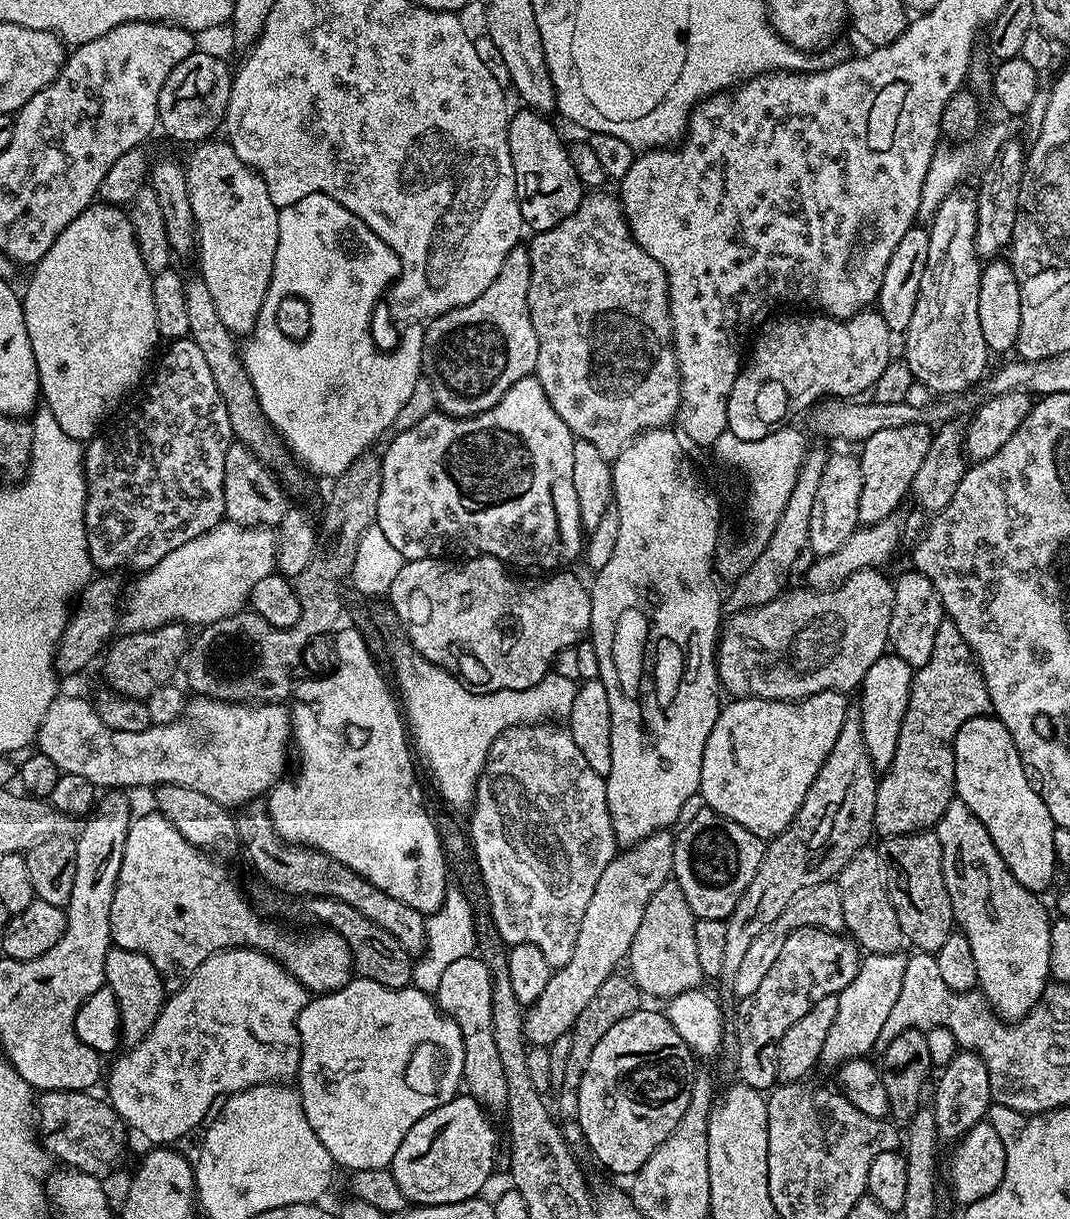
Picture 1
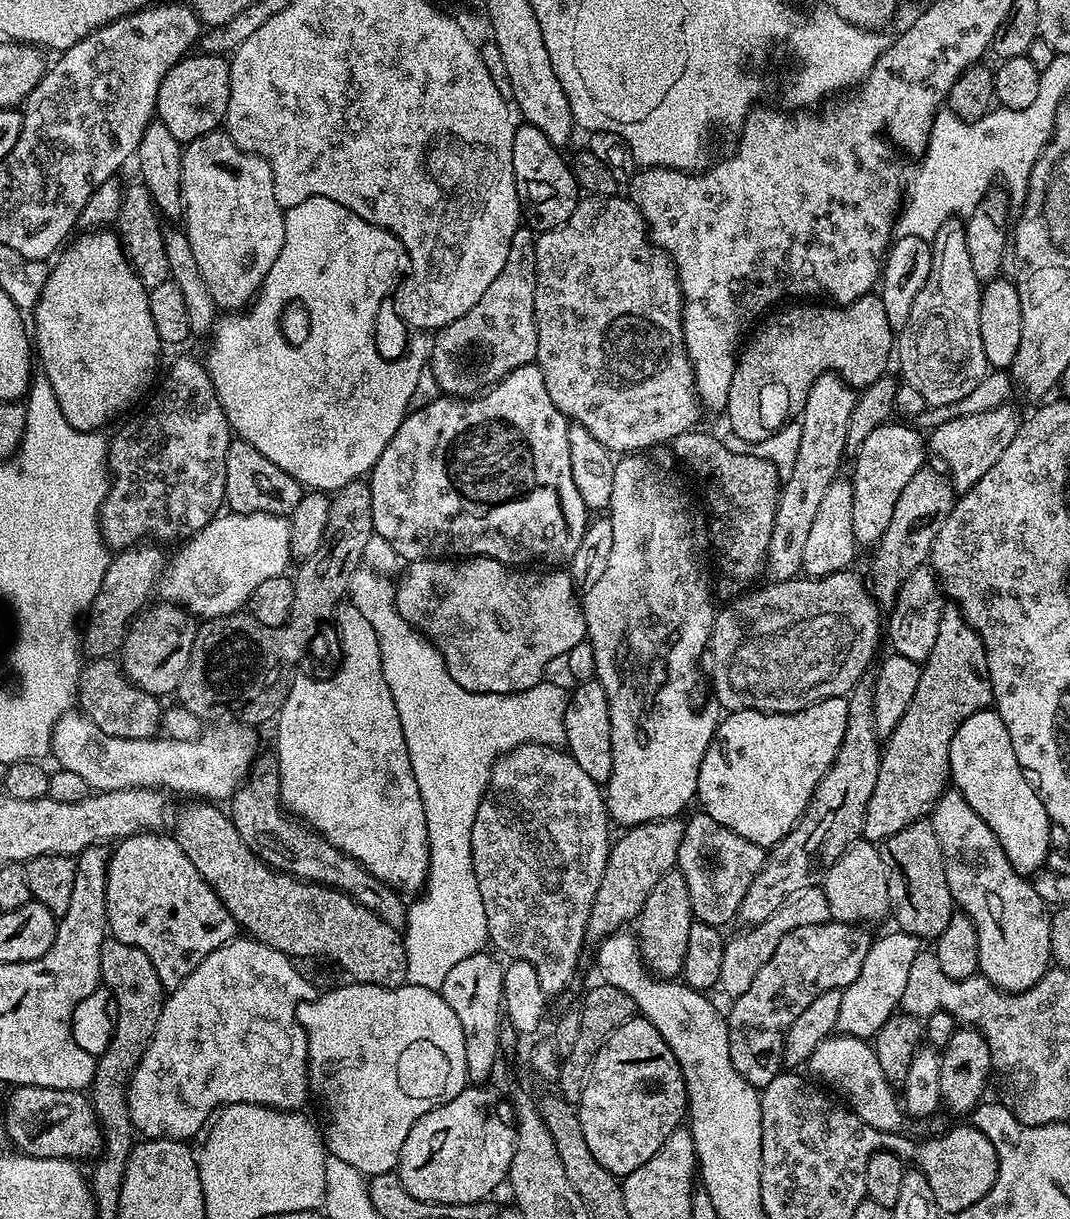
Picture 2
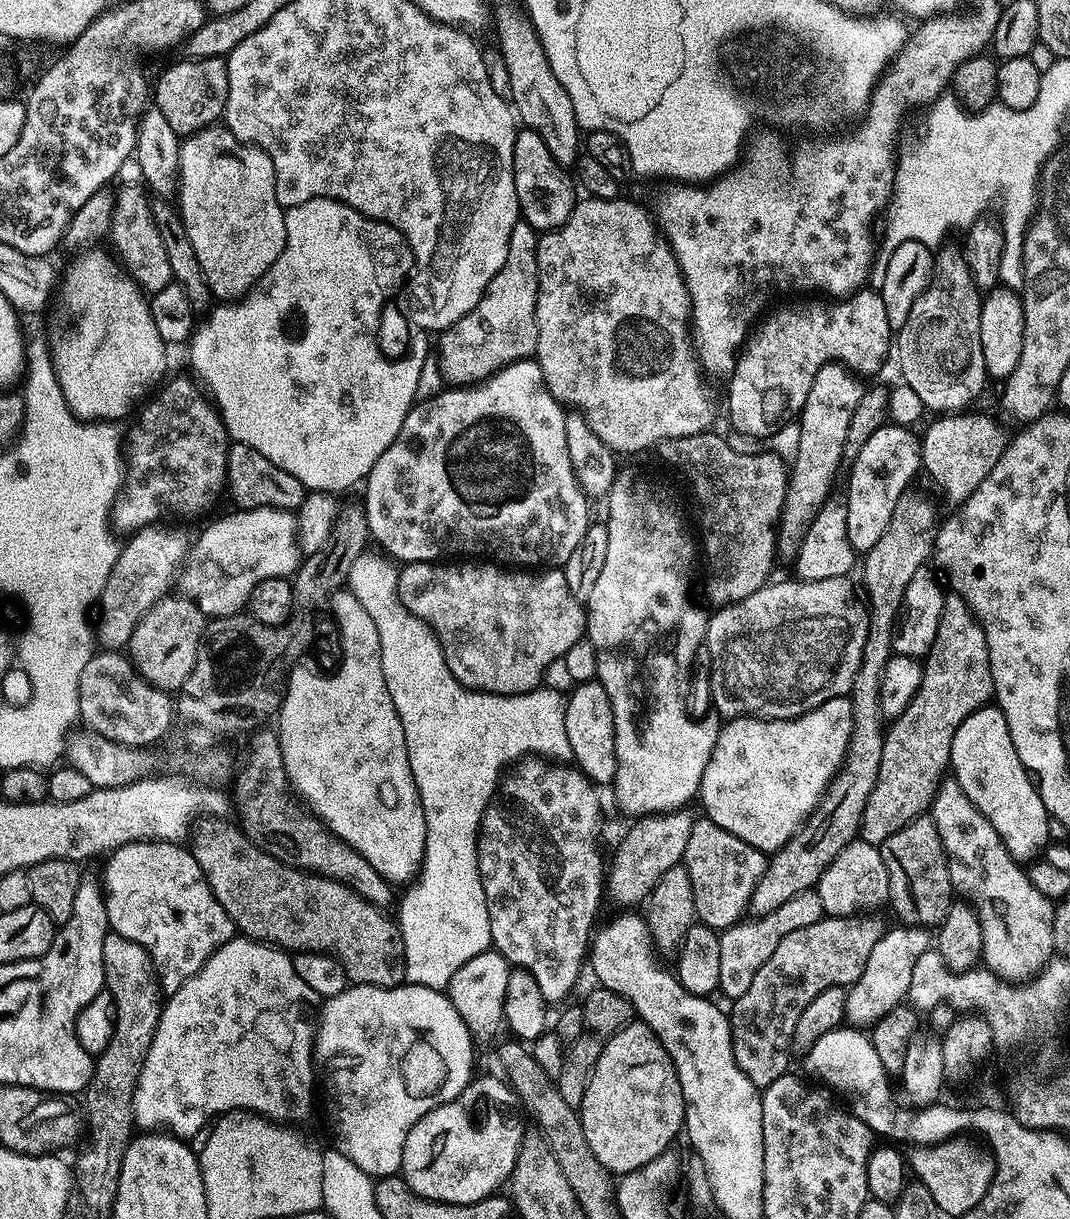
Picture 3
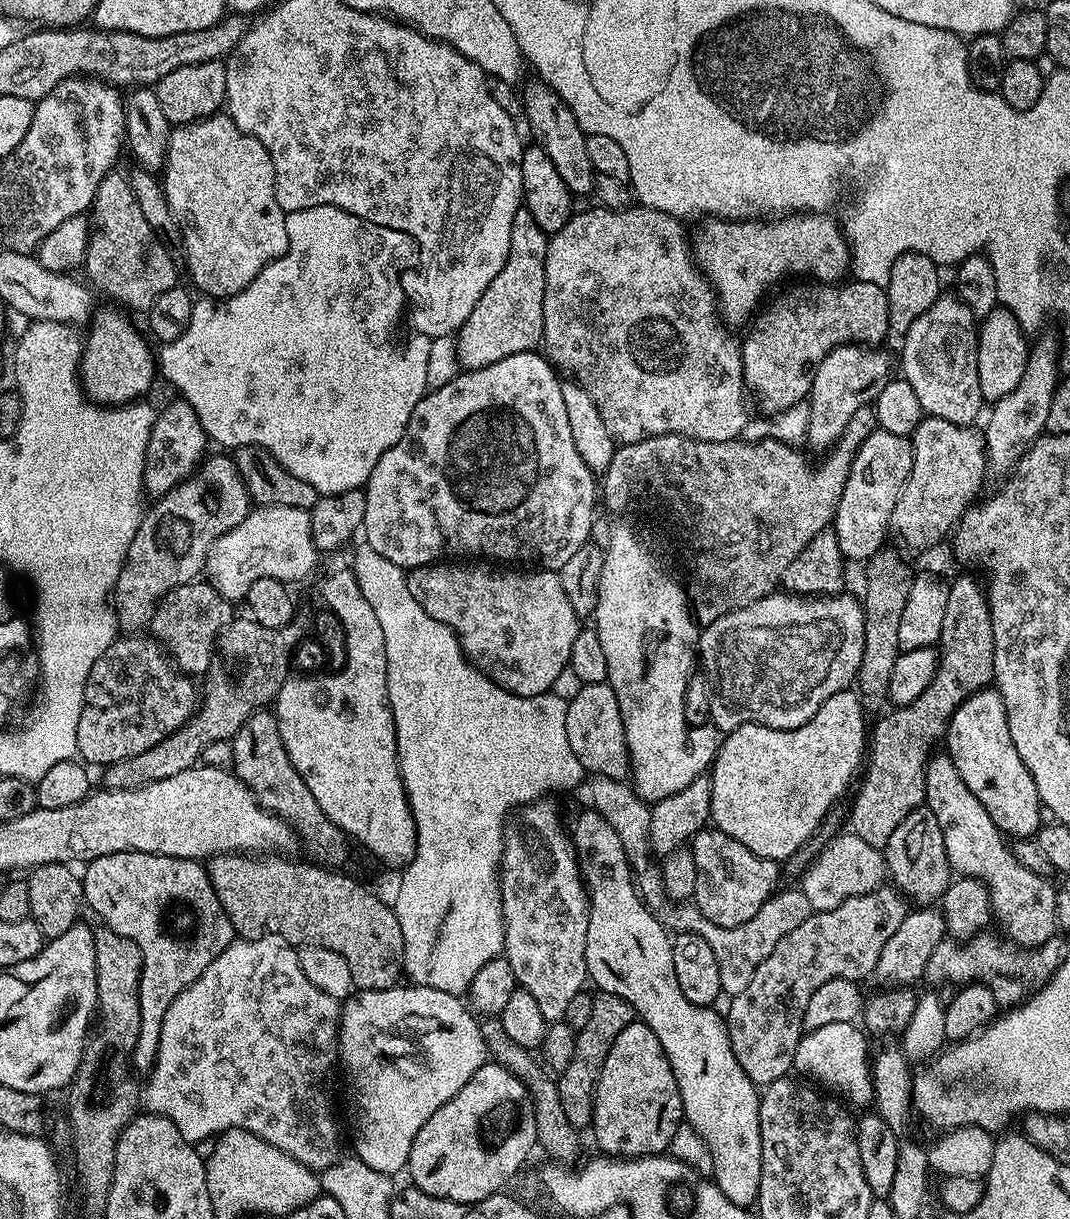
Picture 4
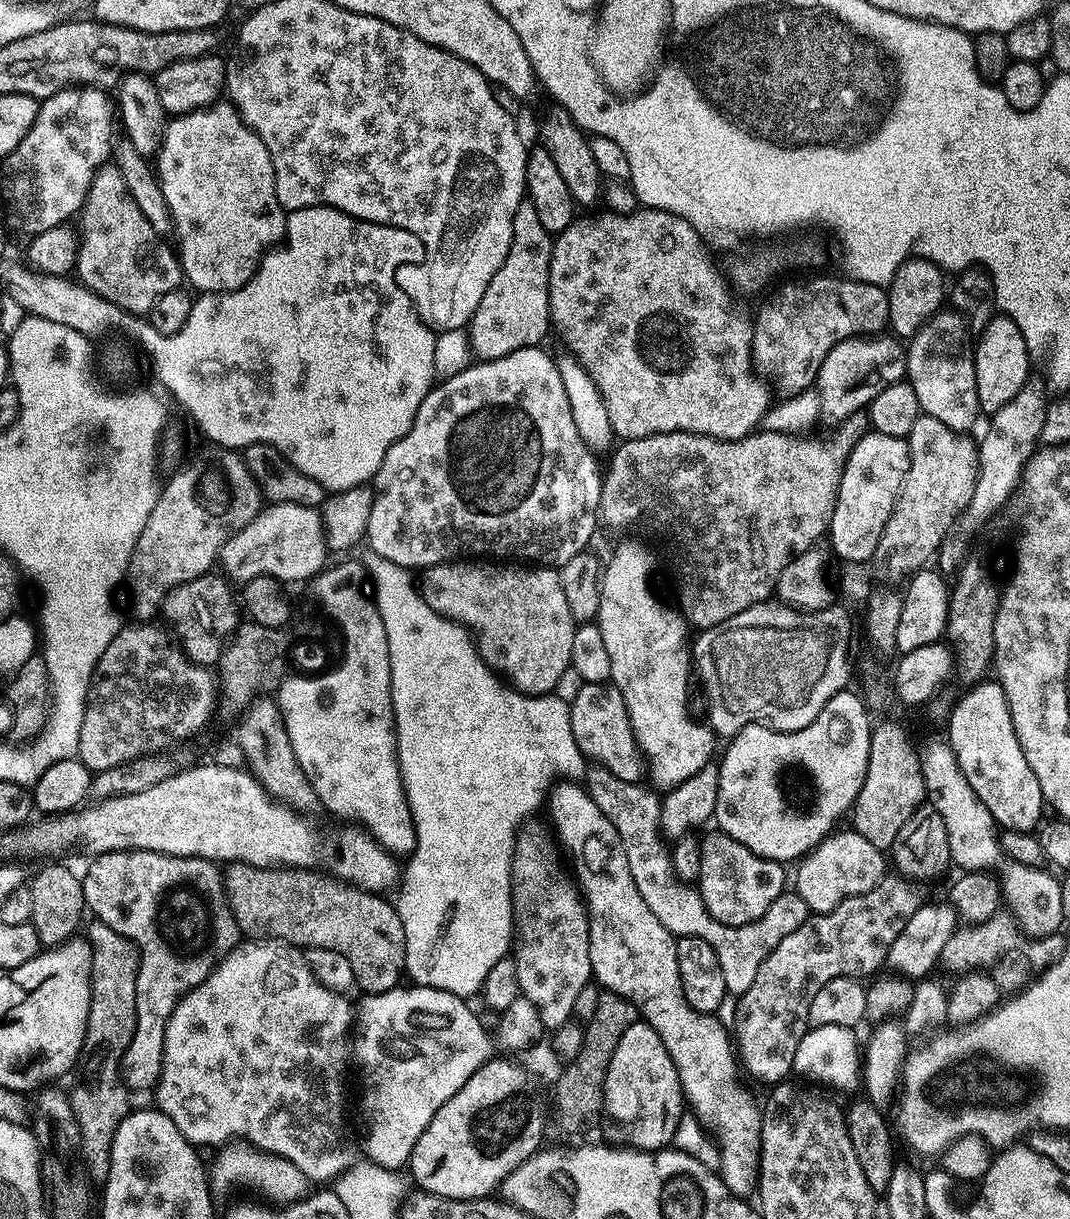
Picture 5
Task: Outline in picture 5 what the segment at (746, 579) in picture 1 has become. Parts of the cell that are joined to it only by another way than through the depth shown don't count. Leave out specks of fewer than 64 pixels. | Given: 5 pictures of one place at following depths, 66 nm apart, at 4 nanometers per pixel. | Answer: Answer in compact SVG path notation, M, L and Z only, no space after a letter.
M876 334L844 339L830 350L816 375L814 387L820 393L821 417L825 421L839 422L867 409L868 403L882 394L884 385L898 384L905 379L907 362L907 349L893 335Z

